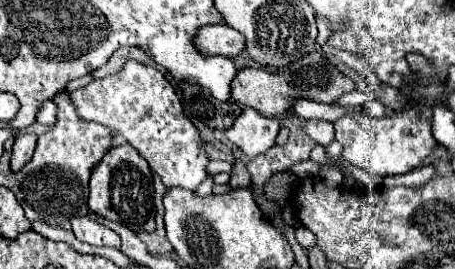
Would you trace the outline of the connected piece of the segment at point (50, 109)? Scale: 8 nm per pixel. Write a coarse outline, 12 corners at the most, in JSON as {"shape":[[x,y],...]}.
{"shape":[[52,100],[40,106],[36,114],[38,124],[52,126],[56,108]]}

